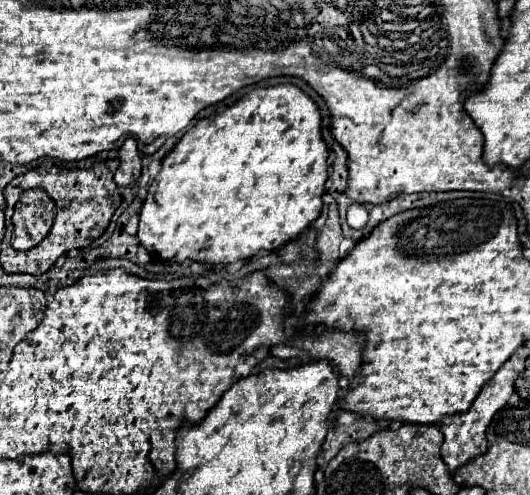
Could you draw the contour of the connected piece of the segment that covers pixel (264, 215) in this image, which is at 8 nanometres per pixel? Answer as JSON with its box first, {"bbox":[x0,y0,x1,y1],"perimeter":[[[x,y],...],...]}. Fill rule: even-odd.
{"bbox":[137,84,329,264],"perimeter":[[[277,84],[277,86],[267,86],[267,88],[255,88],[249,94],[245,94],[239,102],[229,106],[225,112],[201,118],[195,126],[191,126],[185,136],[175,144],[175,148],[163,158],[161,172],[153,178],[153,184],[149,186],[149,194],[145,198],[145,204],[139,212],[139,232],[137,238],[141,246],[147,248],[147,252],[157,254],[163,260],[173,260],[173,262],[183,262],[183,260],[195,260],[195,262],[213,262],[213,264],[231,264],[243,258],[255,256],[259,250],[275,250],[287,240],[295,240],[305,228],[311,226],[311,222],[321,214],[323,206],[323,194],[325,194],[325,182],[327,182],[327,158],[329,150],[327,144],[323,142],[321,136],[321,112],[319,106],[311,96],[307,96],[299,86],[295,84]]]}

